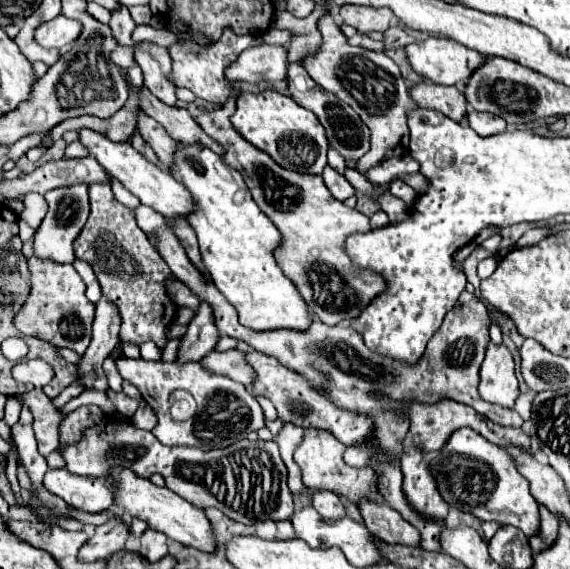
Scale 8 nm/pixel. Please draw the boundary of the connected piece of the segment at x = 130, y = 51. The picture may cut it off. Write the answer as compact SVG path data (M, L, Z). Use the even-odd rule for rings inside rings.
M136 43L132 47L116 47L111 53L110 58L118 67L122 69L128 69L130 65L136 63L136 57L134 57L134 51L136 51Z

